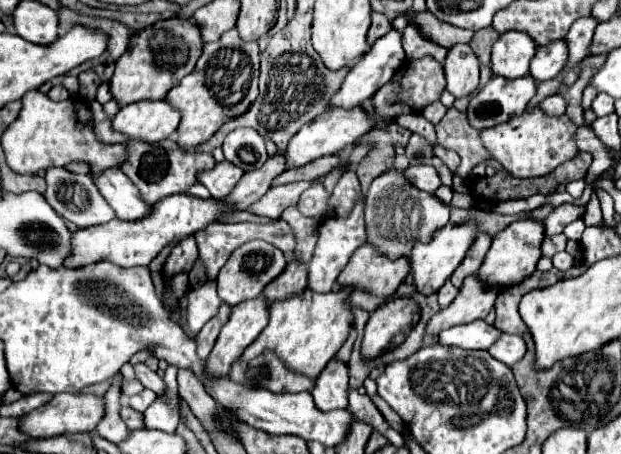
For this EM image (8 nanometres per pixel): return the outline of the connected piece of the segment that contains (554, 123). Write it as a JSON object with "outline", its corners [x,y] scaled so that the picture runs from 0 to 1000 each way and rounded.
{"outline":[[[862,236],[858,244],[845,244],[842,253],[826,258],[816,271],[775,284],[771,302],[797,355],[804,355],[826,390],[845,394],[884,385],[897,363],[923,350],[929,341],[929,324],[919,306],[926,284],[929,275],[913,253],[881,258],[868,236]]]}

